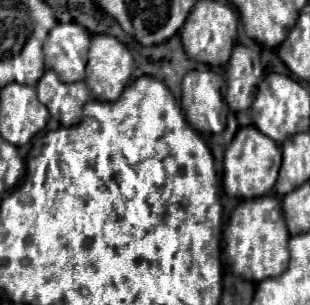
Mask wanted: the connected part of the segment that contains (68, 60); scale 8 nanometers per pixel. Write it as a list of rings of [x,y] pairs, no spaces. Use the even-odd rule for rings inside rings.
[[[58,23],[44,39],[44,63],[60,75],[64,83],[84,79],[90,33],[78,23]]]

